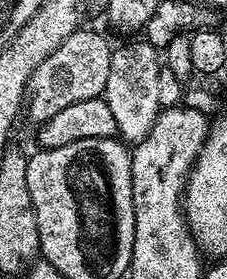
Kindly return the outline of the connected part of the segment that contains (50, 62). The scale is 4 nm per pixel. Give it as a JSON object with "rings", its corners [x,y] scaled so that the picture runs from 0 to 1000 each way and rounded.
{"rings":[[[352,97],[335,104],[163,254],[145,254],[137,294],[119,301],[110,405],[145,419],[163,441],[233,427],[286,384],[322,384],[322,369],[374,369],[449,351],[476,294],[493,154],[467,147],[419,104]]]}

